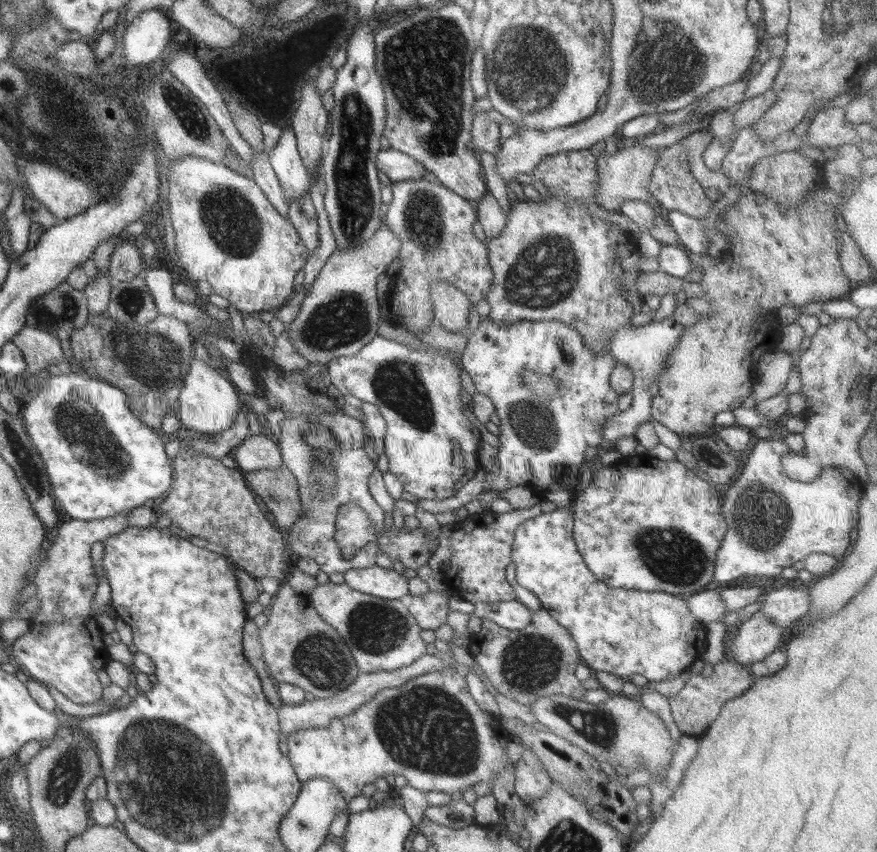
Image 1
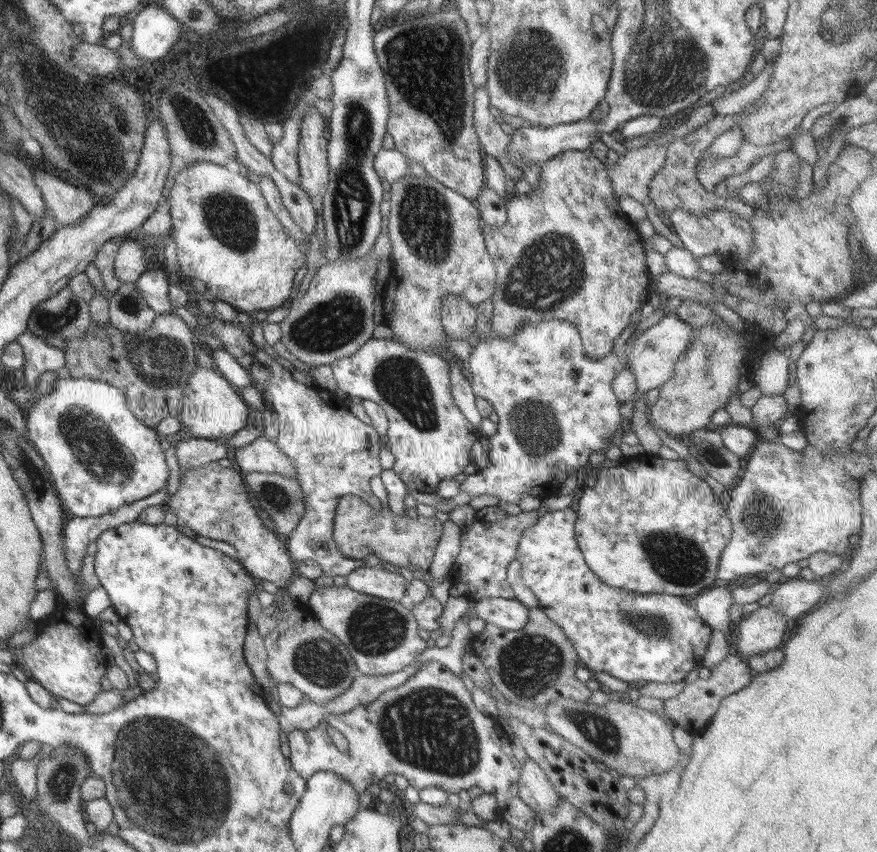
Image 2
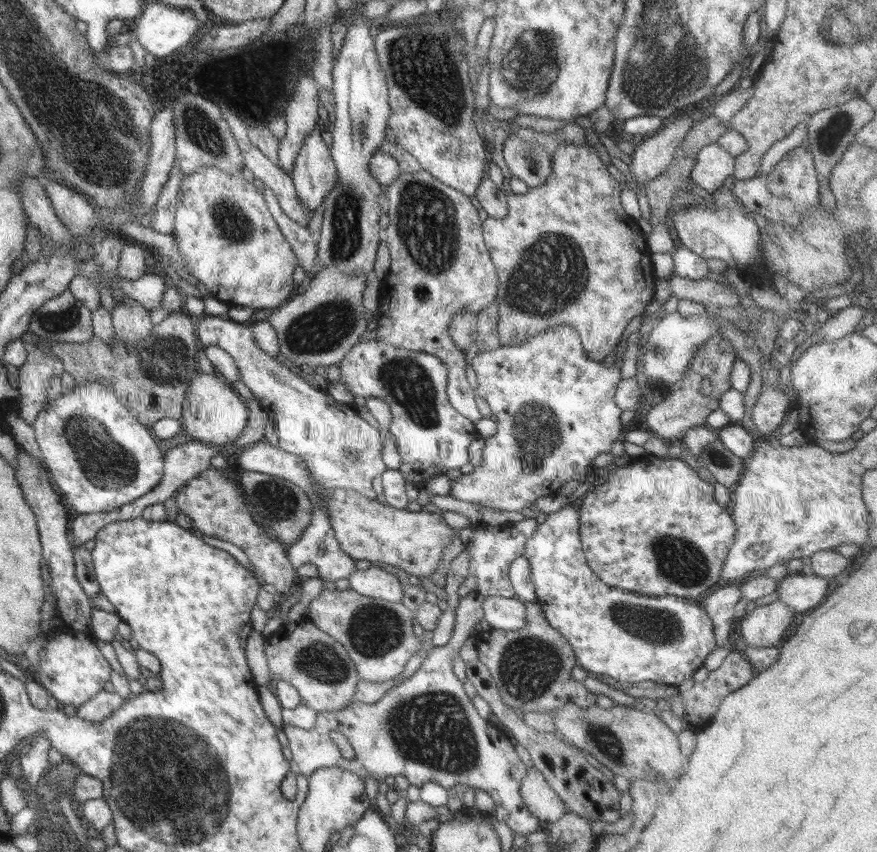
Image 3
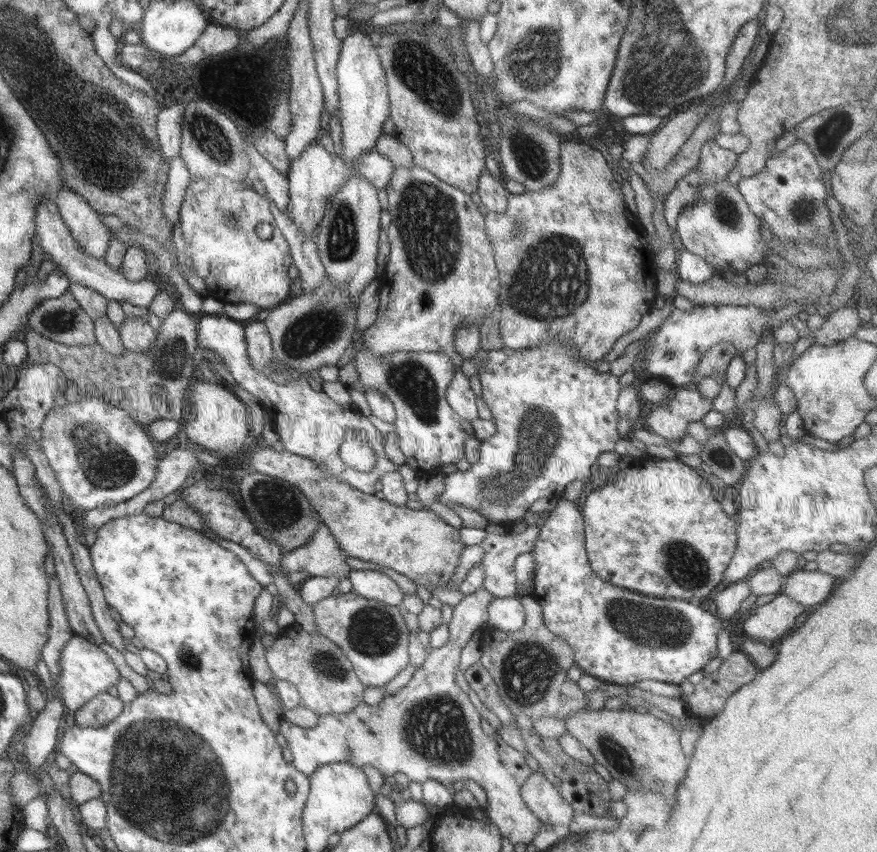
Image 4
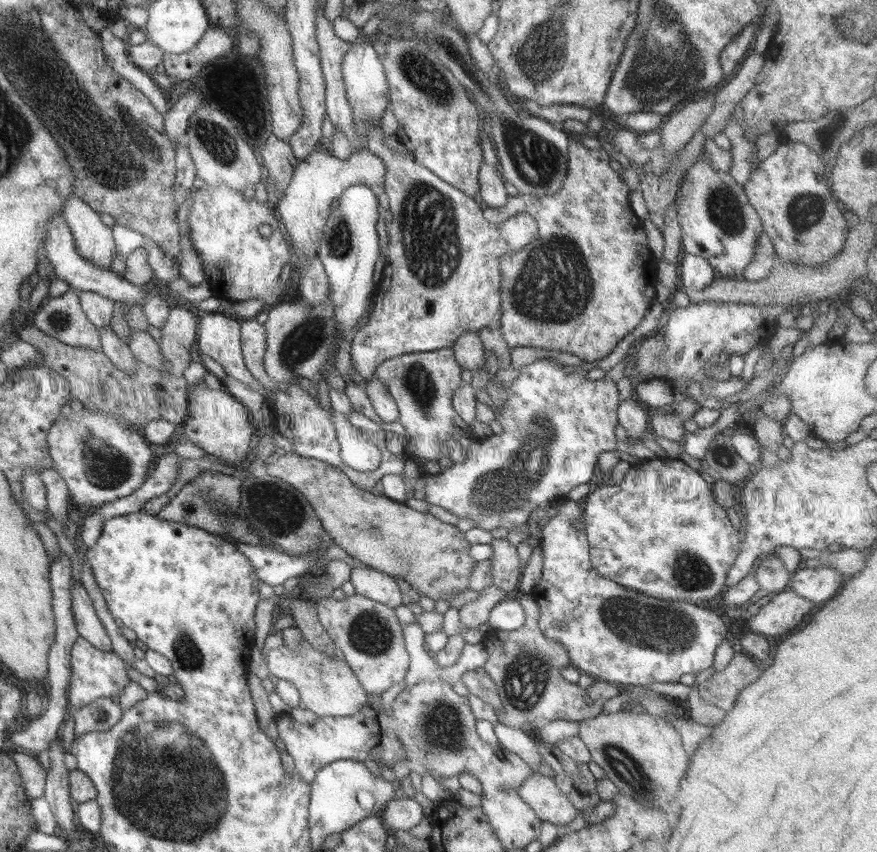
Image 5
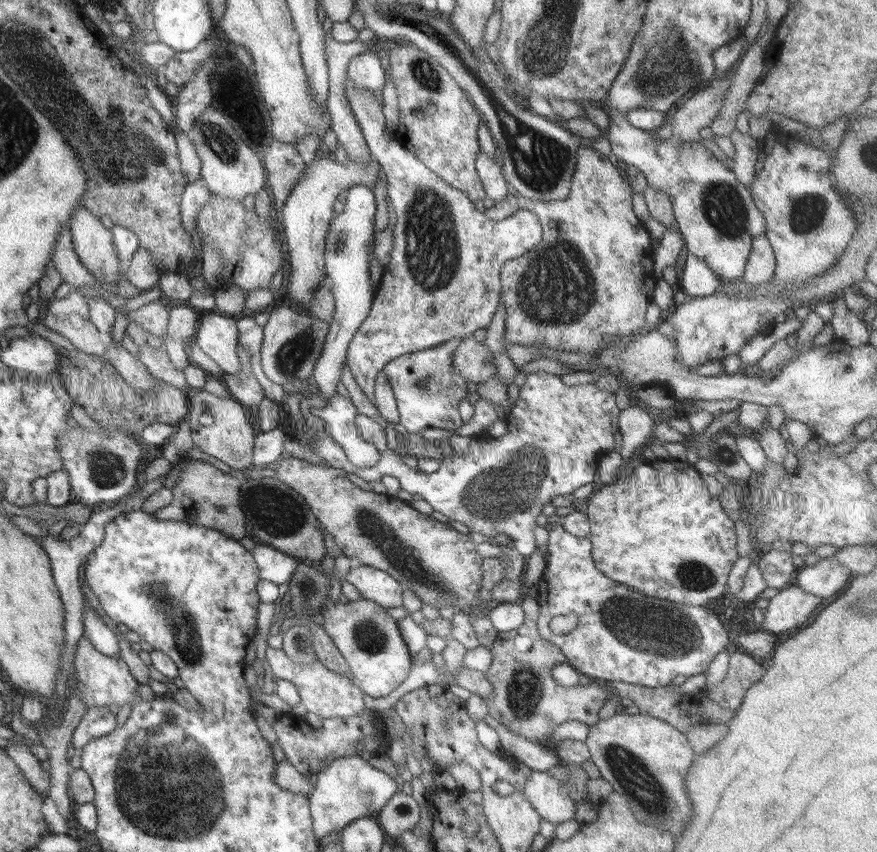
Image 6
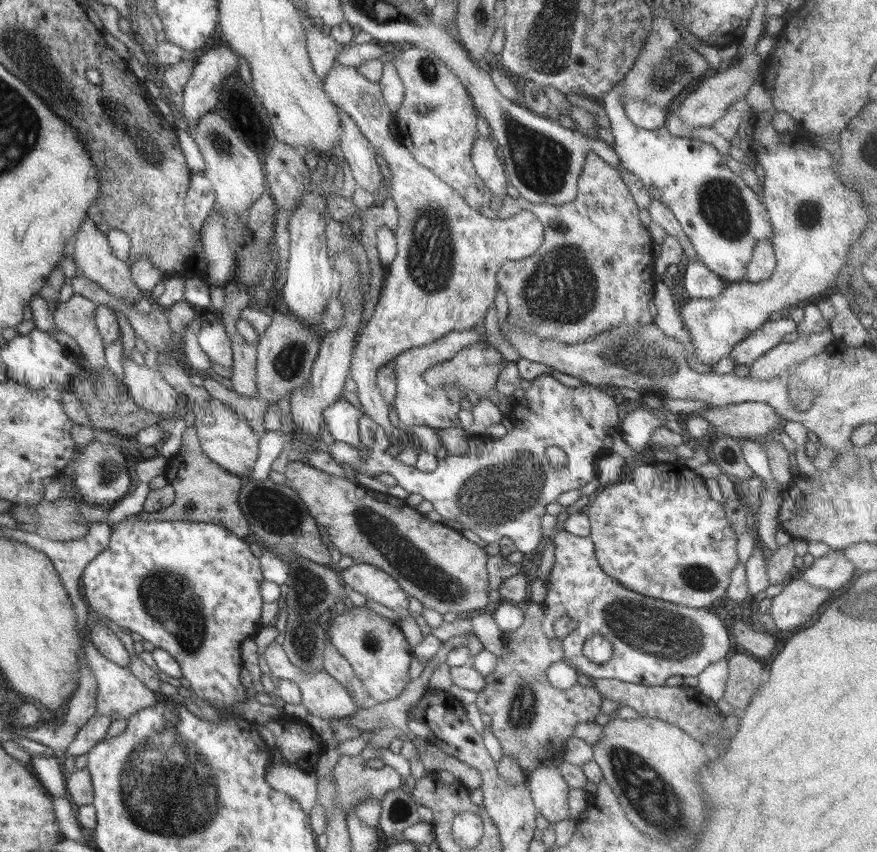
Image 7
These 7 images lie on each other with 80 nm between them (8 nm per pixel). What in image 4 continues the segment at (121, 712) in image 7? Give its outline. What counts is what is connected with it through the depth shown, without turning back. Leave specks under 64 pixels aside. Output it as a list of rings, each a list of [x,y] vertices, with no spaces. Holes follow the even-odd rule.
[[[76,634],[68,641],[65,649],[61,650],[59,663],[60,672],[57,676],[52,676],[52,682],[54,692],[59,692],[68,712],[77,711],[94,697],[108,692],[110,686],[116,686],[123,678],[106,652],[102,652],[94,643]]]

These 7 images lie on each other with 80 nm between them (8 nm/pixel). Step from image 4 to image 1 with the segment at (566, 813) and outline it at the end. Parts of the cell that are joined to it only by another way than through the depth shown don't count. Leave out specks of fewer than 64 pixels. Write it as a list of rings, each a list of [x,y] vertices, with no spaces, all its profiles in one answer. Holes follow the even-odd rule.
[[[526,749],[522,752],[520,761],[514,766],[516,795],[527,805],[542,799],[548,795],[553,780],[532,750]]]

